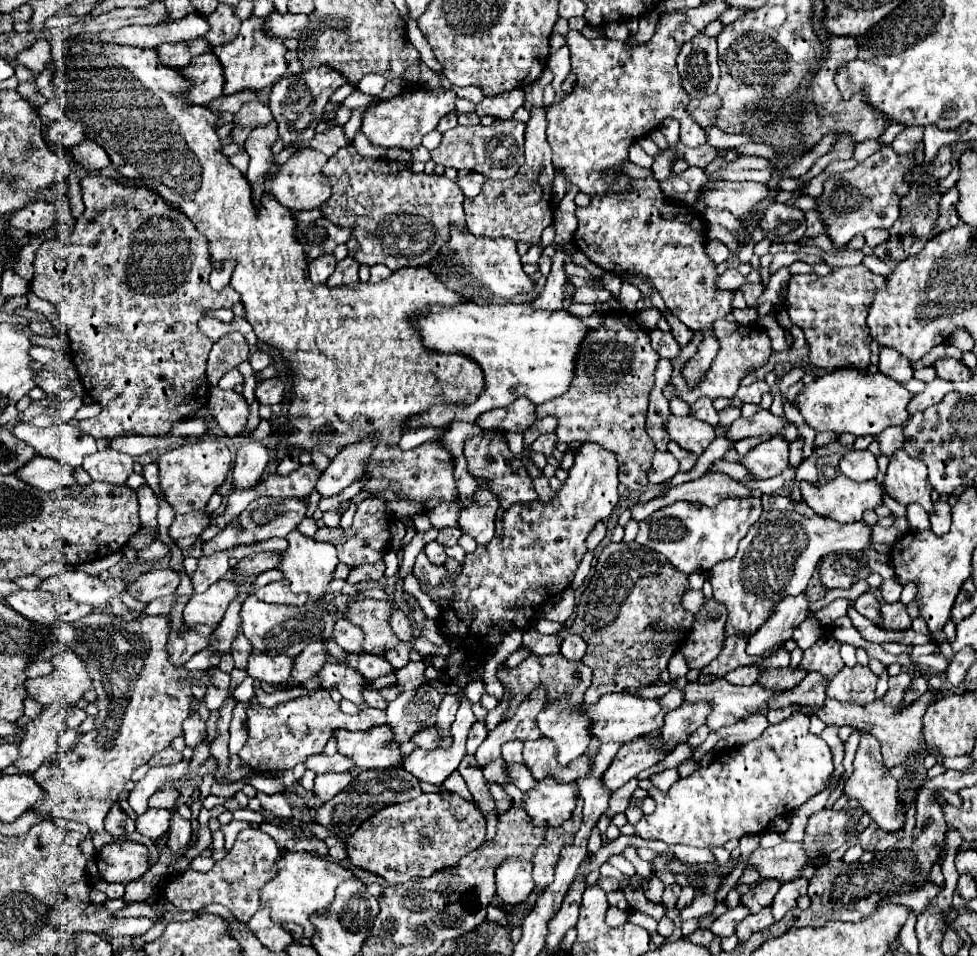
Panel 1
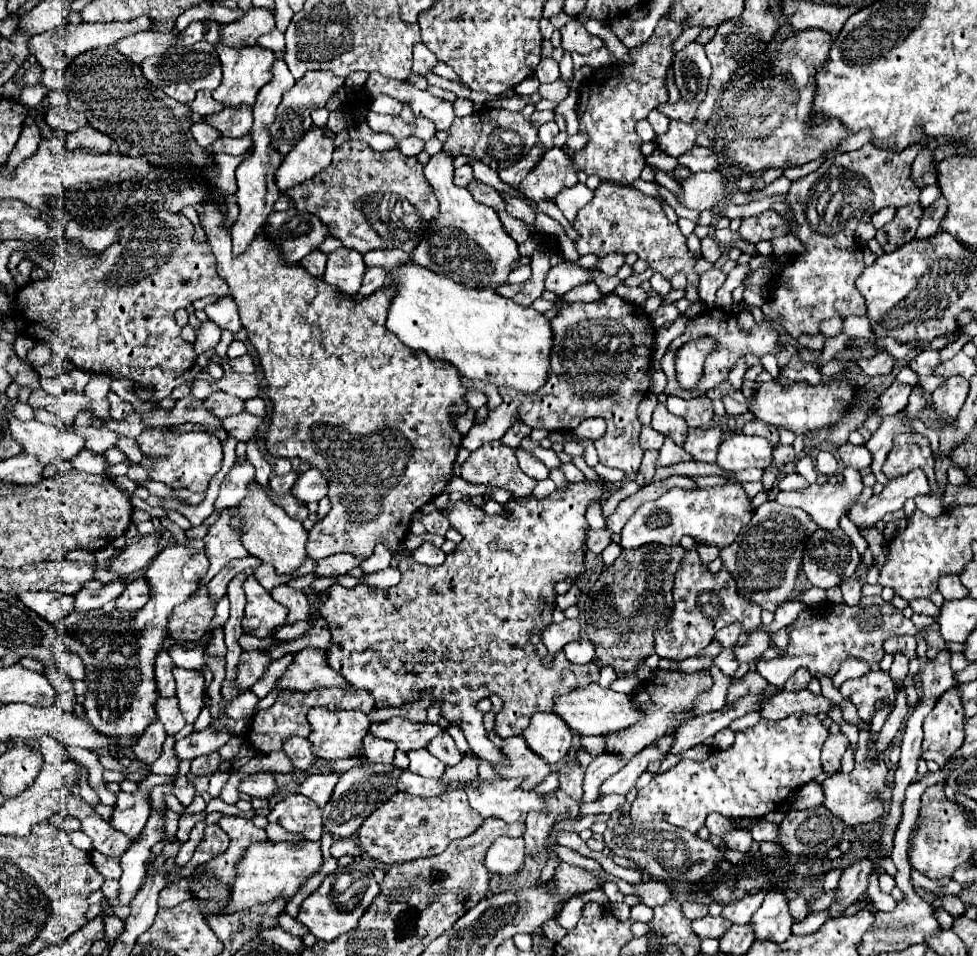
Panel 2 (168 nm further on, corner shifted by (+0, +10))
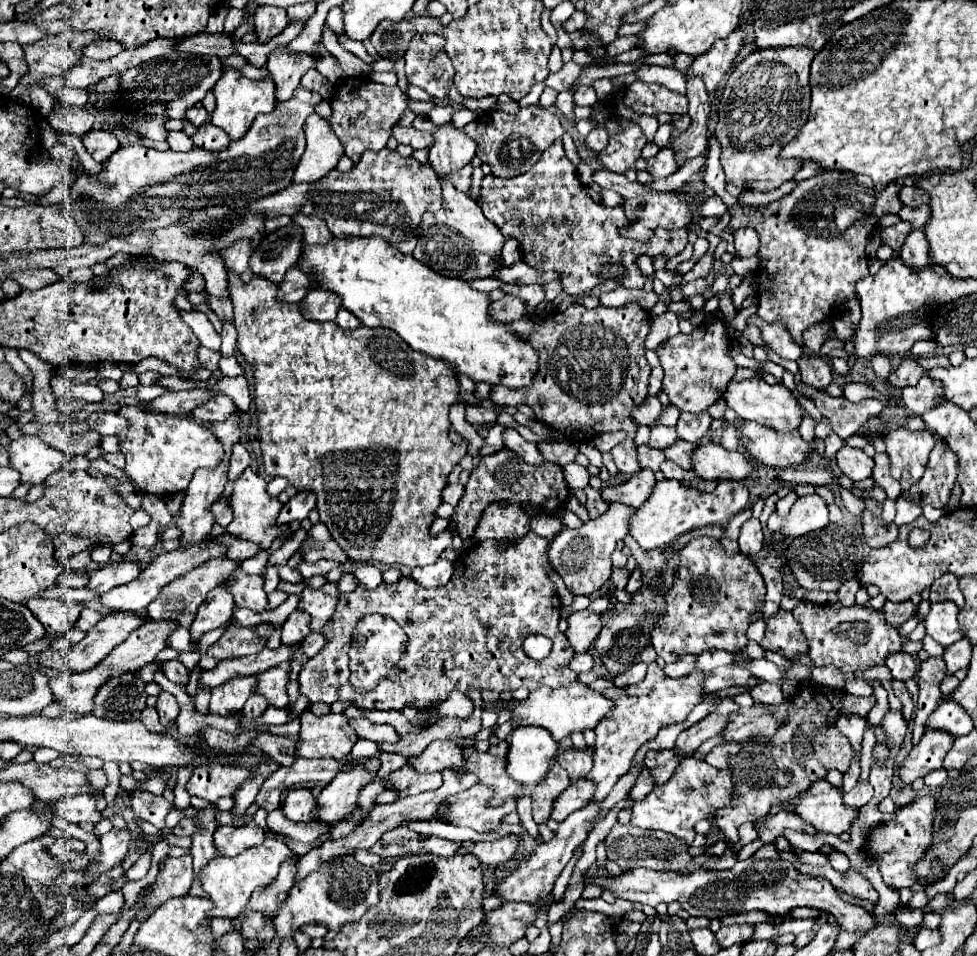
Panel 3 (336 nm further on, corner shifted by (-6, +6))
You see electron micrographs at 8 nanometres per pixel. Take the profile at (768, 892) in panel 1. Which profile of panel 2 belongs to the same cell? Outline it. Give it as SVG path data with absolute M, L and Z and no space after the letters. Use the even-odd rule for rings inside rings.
M752 894L750 898L744 898L742 902L732 902L722 910L722 916L730 920L732 924L748 924L752 914L762 906L764 896L762 894Z

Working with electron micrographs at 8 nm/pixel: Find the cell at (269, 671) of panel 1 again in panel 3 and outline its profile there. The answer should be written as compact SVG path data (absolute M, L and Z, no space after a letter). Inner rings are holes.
M256 674L230 678L226 684L220 684L212 690L210 712L230 716L232 710L242 710L254 688L256 688Z

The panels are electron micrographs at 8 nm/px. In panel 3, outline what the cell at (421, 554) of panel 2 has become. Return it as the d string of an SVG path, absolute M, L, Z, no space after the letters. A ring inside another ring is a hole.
M440 558L440 560L434 562L432 566L414 568L410 576L412 576L418 584L422 584L422 586L426 586L426 588L438 588L438 586L444 586L444 584L450 580L452 572L454 572L452 562Z

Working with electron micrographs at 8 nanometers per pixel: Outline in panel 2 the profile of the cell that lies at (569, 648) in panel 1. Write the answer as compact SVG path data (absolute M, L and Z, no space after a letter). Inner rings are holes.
M578 640L570 642L570 646L564 646L566 658L574 664L588 664L594 658L594 646L590 646L590 640Z

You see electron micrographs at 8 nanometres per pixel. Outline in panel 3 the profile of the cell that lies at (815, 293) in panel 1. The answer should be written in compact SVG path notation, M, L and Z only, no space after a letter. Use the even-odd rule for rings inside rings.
M826 170L818 176L802 180L796 188L786 194L784 198L764 206L760 212L748 212L734 208L730 210L732 230L750 226L760 234L760 250L762 262L756 270L758 282L758 316L764 322L782 322L792 338L804 346L804 330L816 322L834 320L842 312L846 312L848 302L856 298L856 282L868 276L868 258L866 258L866 244L876 228L876 222L882 214L890 212L890 204L894 204L894 214L902 208L898 198L900 186L890 182L882 192L874 190L872 178L864 174L844 174L842 170Z

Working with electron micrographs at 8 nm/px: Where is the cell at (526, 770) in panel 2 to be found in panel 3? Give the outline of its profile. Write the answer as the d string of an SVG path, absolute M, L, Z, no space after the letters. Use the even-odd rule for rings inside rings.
M498 742L496 746L490 746L486 754L474 752L466 762L466 770L476 774L482 784L492 786L494 798L490 804L502 804L504 800L516 796L524 786L516 784L512 778L508 778L506 766L504 766L504 754L508 754L508 742Z

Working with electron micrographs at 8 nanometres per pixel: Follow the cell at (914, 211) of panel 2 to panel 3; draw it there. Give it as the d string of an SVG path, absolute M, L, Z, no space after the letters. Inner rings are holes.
M898 222L894 226L888 226L888 228L880 230L880 238L892 250L900 250L910 232L912 232L912 224L910 222Z

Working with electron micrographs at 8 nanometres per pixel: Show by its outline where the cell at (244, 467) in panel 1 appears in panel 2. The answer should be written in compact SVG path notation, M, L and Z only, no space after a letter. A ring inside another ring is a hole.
M248 460L236 462L234 468L228 472L228 476L220 484L220 494L214 504L216 512L220 514L222 510L238 506L240 500L246 496L246 486L250 480L254 480L254 466Z

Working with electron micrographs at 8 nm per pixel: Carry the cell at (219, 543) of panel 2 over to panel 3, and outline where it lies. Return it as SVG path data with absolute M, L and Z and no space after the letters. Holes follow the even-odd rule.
M228 556L212 558L212 562L204 562L204 566L198 566L186 576L176 578L176 582L170 582L168 586L164 586L160 596L146 606L148 616L152 616L152 620L168 620L168 618L178 620L184 628L188 628L188 624L194 620L198 606L206 600L206 594L212 588L216 588L220 582L224 582L232 574L232 570L238 570L238 568L240 568L240 560L230 560Z

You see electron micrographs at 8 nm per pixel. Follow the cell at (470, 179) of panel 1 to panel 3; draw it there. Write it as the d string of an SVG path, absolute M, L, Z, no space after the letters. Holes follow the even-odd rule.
M466 164L460 172L456 172L454 174L454 178L452 178L452 182L454 182L454 186L456 186L456 190L460 190L460 192L468 192L470 190L470 182L472 182L472 170L474 170L474 166L472 164Z

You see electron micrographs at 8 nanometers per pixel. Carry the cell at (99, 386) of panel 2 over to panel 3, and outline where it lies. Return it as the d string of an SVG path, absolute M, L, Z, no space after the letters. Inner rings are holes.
M74 382L74 384L70 384L70 392L72 392L72 396L76 396L84 402L102 402L104 400L104 392L96 384Z

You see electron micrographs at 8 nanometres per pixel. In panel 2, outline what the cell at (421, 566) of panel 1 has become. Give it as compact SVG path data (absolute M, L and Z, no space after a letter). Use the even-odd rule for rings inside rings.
M596 480L596 482L580 482L580 484L570 484L568 490L558 490L554 494L550 494L548 498L544 500L536 500L532 496L528 498L518 498L518 500L512 500L508 502L506 506L510 506L510 514L512 514L512 520L508 518L502 518L502 516L488 516L484 514L480 508L476 508L470 500L458 500L455 503L450 502L449 492L444 491L434 499L434 503L438 511L447 509L449 511L448 520L450 525L459 531L463 536L460 546L450 554L446 556L446 562L438 568L428 568L428 566L418 566L412 558L402 558L398 562L398 570L402 572L402 580L388 588L388 590L372 590L368 588L366 584L356 584L354 588L344 588L340 584L334 584L328 588L328 600L318 608L318 614L328 622L330 626L330 632L332 632L332 640L330 640L330 648L326 650L326 664L336 670L338 674L342 674L350 684L358 686L358 688L368 688L370 694L374 696L374 702L376 702L376 708L388 708L388 706L402 706L406 702L416 702L416 700L422 700L422 692L424 690L432 690L432 702L442 702L442 718L446 718L450 724L458 726L468 744L470 744L471 750L480 758L498 764L502 762L502 753L493 744L492 741L486 736L483 718L480 718L480 712L476 710L476 704L480 698L484 696L490 696L490 694L498 694L502 700L504 700L504 708L502 712L496 716L496 734L500 738L508 738L508 736L518 736L530 722L530 716L534 712L550 712L552 710L552 702L554 702L554 694L568 694L570 690L574 690L574 686L586 686L590 682L596 682L598 680L598 666L592 662L592 664L586 664L586 666L578 666L578 664L572 664L568 662L568 658L564 656L564 652L560 650L556 654L556 660L552 664L552 668L544 668L542 666L542 656L548 652L546 646L540 642L540 644L530 644L530 634L532 632L538 632L542 634L542 630L546 626L552 624L552 610L556 606L556 590L554 586L558 582L562 582L564 578L568 576L574 576L578 574L578 570L582 570L582 554L584 554L584 538L586 538L586 530L588 530L588 524L584 520L584 514L586 514L586 508L590 506L590 502L594 500L602 500L602 496L606 496L606 482L604 480Z

